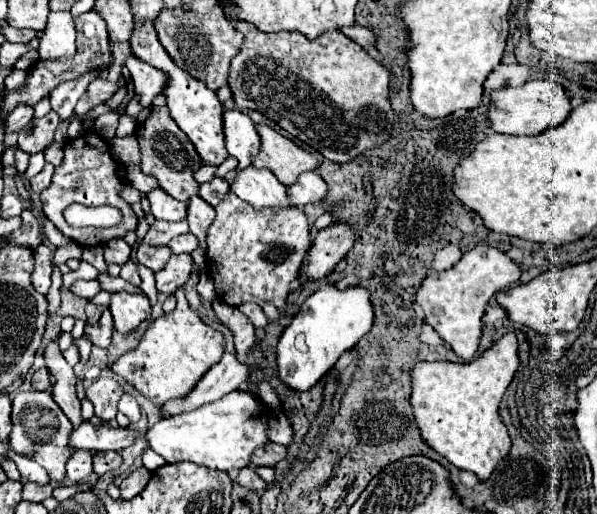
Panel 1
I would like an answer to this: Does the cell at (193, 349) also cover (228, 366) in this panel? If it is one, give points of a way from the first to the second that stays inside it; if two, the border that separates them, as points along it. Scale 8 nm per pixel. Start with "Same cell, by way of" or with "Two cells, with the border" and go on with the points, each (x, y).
Two cells, with the border (172, 400), (189, 393), (192, 387), (199, 381), (199, 378), (212, 365), (218, 363), (219, 358), (222, 358), (222, 355), (225, 353)

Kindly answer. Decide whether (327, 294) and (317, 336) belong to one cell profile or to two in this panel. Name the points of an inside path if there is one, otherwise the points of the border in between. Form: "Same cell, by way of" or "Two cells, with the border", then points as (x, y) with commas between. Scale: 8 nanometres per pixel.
Same cell, by way of (324, 315)

